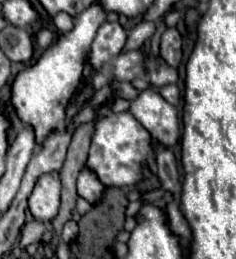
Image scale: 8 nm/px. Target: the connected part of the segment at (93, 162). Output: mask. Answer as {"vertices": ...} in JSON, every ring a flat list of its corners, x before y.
{"vertices":[[130,111,110,113,94,121,94,135,88,151,86,167,100,179,104,187,126,187,142,181,142,167,156,165,152,135,132,117]]}

